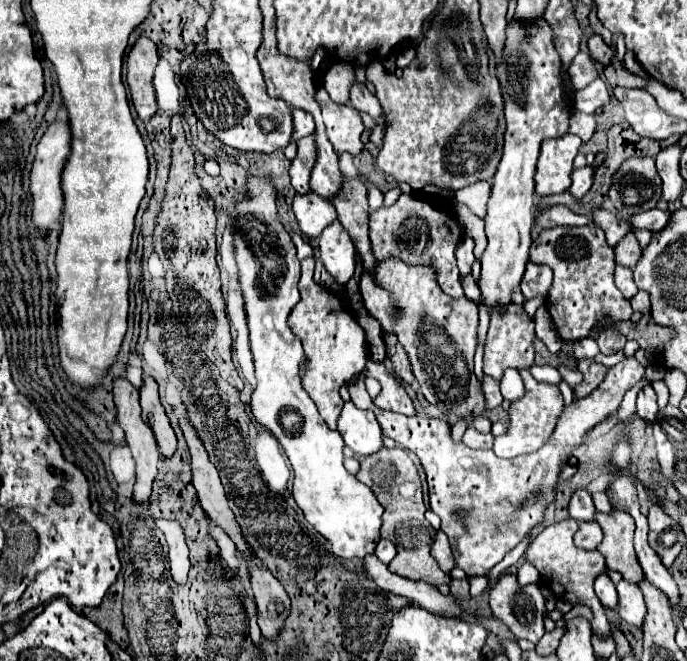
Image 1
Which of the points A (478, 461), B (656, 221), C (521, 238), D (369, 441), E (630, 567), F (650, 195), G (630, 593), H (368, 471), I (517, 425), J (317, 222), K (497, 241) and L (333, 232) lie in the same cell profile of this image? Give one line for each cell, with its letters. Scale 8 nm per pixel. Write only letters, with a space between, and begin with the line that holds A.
A
B
C K
D
E
F
G
H
I
J
L

